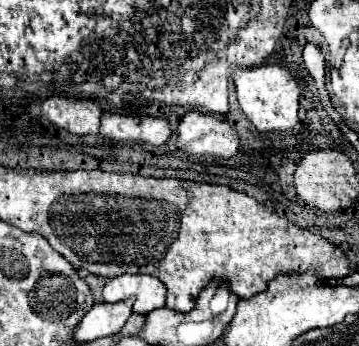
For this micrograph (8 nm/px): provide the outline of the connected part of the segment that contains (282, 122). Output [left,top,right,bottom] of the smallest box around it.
[232,65,299,131]

